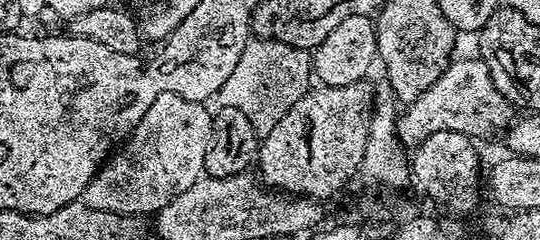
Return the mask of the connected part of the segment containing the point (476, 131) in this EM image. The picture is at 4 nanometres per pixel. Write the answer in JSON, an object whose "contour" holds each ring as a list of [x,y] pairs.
{"contour":[[[480,59],[474,61],[452,60],[446,71],[421,95],[410,102],[407,109],[398,114],[395,130],[399,141],[405,147],[420,145],[433,131],[457,131],[472,139],[487,137],[490,133],[506,130],[512,124],[513,106],[506,101],[494,86],[486,63]]]}

